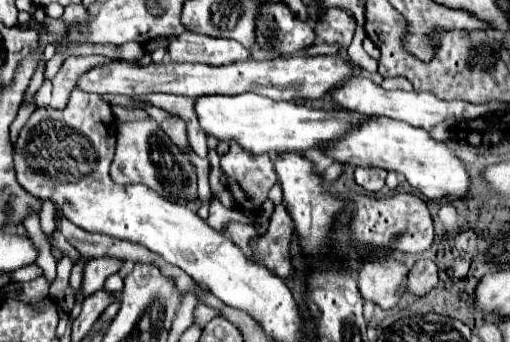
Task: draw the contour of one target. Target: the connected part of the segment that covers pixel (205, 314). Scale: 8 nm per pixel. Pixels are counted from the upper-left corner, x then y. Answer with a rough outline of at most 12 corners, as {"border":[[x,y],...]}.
{"border":[[199,302],[193,310],[195,324],[205,326],[219,310]]}

